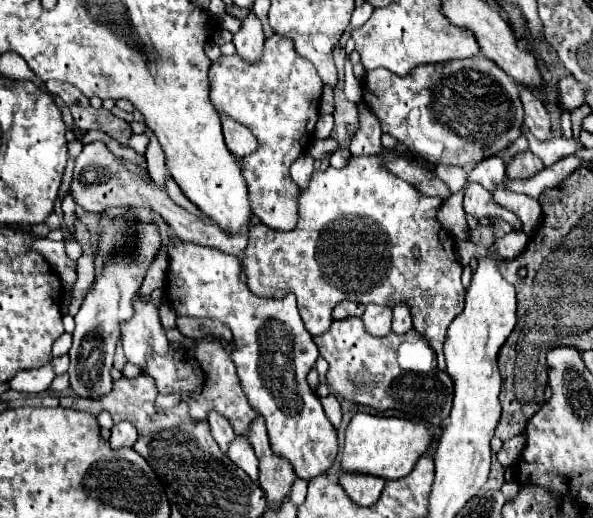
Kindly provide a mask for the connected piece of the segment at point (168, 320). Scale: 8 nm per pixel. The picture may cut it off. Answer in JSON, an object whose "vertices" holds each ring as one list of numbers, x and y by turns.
{"vertices":[[162,303,160,307,160,321,164,331,170,331,176,327,176,313,172,311,172,307,168,307,168,303]]}

